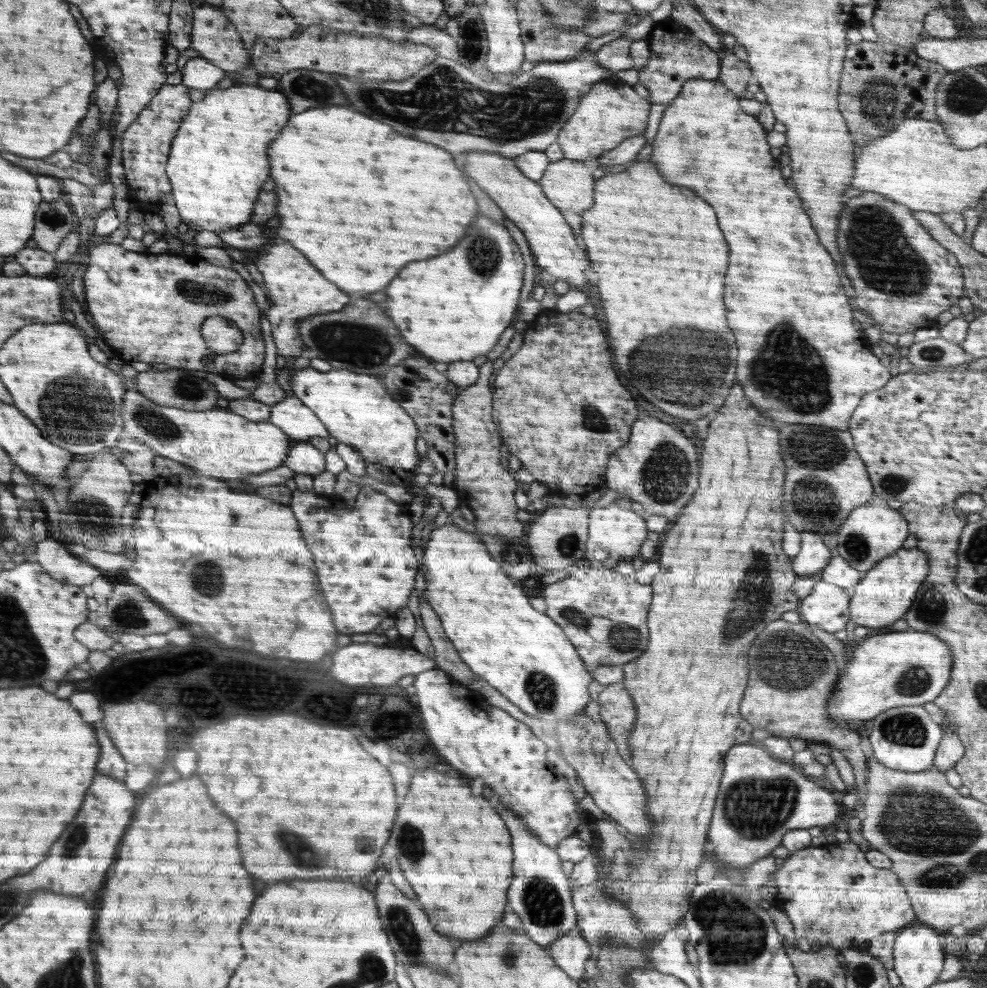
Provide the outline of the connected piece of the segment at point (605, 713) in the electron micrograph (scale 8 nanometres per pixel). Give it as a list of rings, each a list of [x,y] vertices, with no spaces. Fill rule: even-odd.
[[[623,680],[606,686],[604,691],[598,694],[598,704],[600,717],[606,723],[610,737],[618,745],[621,757],[629,760],[626,740],[634,727],[632,724],[636,714],[634,714],[634,704],[630,700],[630,694],[623,686]]]

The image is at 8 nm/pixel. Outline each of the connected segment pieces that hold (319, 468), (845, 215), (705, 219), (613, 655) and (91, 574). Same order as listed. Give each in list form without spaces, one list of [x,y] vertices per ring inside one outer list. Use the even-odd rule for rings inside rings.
[[[308,440],[296,441],[290,448],[290,454],[286,455],[285,465],[294,472],[306,474],[310,477],[326,470],[324,454],[308,443]]]
[[[863,191],[860,196],[846,200],[837,223],[837,238],[845,273],[856,290],[854,306],[867,310],[885,333],[902,335],[937,326],[938,315],[965,293],[965,277],[956,256],[931,236],[912,209],[894,203],[876,191]]]
[[[650,159],[634,160],[628,164],[628,168],[624,172],[606,173],[594,187],[594,196],[598,196],[598,200],[594,200],[594,208],[581,213],[584,226],[580,230],[582,230],[586,248],[590,248],[590,260],[594,260],[594,272],[600,278],[598,292],[602,298],[602,306],[606,310],[610,346],[614,350],[614,360],[618,362],[620,372],[632,382],[632,386],[636,390],[640,390],[640,394],[646,400],[652,400],[652,404],[664,412],[670,412],[676,416],[686,416],[686,420],[702,420],[702,416],[710,416],[710,412],[718,412],[718,408],[722,408],[722,404],[726,402],[730,388],[736,384],[738,342],[726,322],[726,308],[722,302],[724,272],[728,266],[728,244],[716,224],[714,208],[710,204],[706,204],[700,196],[696,196],[692,190],[666,184],[664,178],[658,174],[656,164]]]
[[[584,564],[573,568],[573,572],[550,585],[542,585],[542,592],[534,596],[542,596],[546,600],[546,612],[566,628],[566,636],[570,636],[573,644],[578,644],[578,652],[582,652],[582,662],[590,670],[599,666],[623,665],[632,662],[640,654],[626,654],[626,652],[644,652],[648,644],[648,628],[646,628],[646,614],[652,600],[652,588],[648,584],[638,584],[632,576],[618,574],[616,569],[597,569]]]
[[[56,539],[38,541],[36,552],[29,559],[40,562],[52,576],[67,583],[86,586],[102,576],[100,568],[72,554]]]

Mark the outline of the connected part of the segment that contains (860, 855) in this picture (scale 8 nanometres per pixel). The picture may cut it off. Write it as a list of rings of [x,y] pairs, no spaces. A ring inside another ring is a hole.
[[[850,841],[838,842],[838,846],[830,848],[804,848],[800,852],[790,854],[780,868],[776,866],[772,856],[768,856],[766,860],[758,860],[758,864],[749,865],[750,868],[745,868],[748,873],[745,886],[749,891],[758,890],[760,886],[774,880],[776,904],[780,900],[782,908],[788,912],[796,938],[806,938],[810,944],[821,948],[828,944],[838,951],[844,951],[867,945],[869,940],[876,936],[890,930],[899,931],[916,920],[916,911],[910,904],[908,892],[898,879],[897,873],[877,866],[874,868],[874,865],[868,862],[865,853]]]

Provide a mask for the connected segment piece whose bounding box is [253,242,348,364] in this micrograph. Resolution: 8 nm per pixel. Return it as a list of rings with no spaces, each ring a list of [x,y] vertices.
[[[274,244],[258,252],[254,264],[264,278],[265,292],[272,300],[266,311],[266,324],[271,325],[272,338],[276,344],[276,354],[279,363],[291,358],[298,358],[302,354],[304,343],[299,333],[300,320],[316,314],[329,314],[338,312],[348,304],[348,296],[338,290],[332,282],[328,282],[296,248],[290,244]]]

